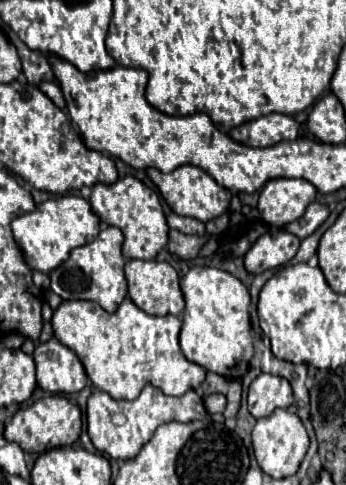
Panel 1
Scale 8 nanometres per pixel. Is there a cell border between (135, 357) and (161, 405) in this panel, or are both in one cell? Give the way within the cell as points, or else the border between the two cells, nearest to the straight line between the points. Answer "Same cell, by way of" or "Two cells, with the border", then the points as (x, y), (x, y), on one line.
Two cells, with the border (93, 388), (106, 392), (114, 400), (129, 401), (135, 400), (148, 384), (159, 388), (168, 396), (182, 396), (188, 390), (196, 390)

